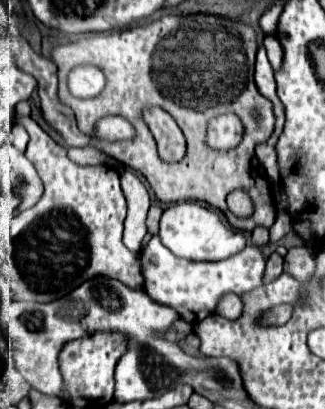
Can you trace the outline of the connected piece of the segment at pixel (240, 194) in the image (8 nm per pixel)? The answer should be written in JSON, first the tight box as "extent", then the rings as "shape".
{"extent":[226,191,254,217],"shape":[[[232,191],[228,197],[226,197],[226,203],[228,203],[228,209],[234,213],[234,215],[240,215],[240,217],[250,217],[254,213],[254,203],[250,199],[250,195],[246,191]]]}

